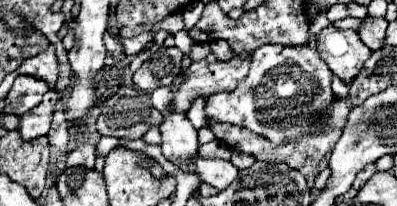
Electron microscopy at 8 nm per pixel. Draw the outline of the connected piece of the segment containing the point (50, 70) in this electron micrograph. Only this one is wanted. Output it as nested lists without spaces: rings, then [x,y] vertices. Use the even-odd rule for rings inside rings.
[[[49,44],[49,48],[45,52],[27,58],[17,68],[17,72],[29,74],[29,76],[35,76],[35,78],[41,78],[41,80],[49,82],[49,88],[53,90],[55,82],[57,82],[57,76],[59,76],[59,60],[57,60],[57,54],[55,54],[55,46]]]

